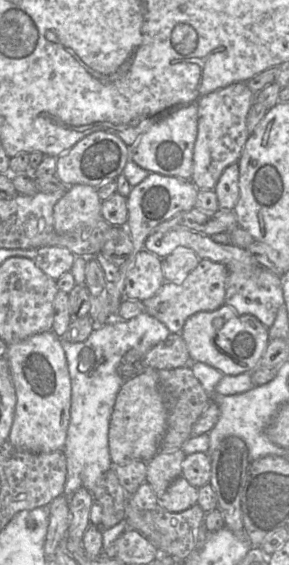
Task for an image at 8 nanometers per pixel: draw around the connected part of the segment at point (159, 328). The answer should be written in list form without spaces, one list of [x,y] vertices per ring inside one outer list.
[[[142,312],[130,320],[114,315],[111,321],[95,326],[83,342],[69,342],[61,338],[71,382],[70,420],[64,445],[67,466],[64,495],[72,496],[81,486],[92,494],[101,474],[113,467],[108,441],[110,419],[118,392],[129,380],[117,373],[122,357],[128,350],[135,349],[142,358],[169,334],[169,329],[162,322]]]

